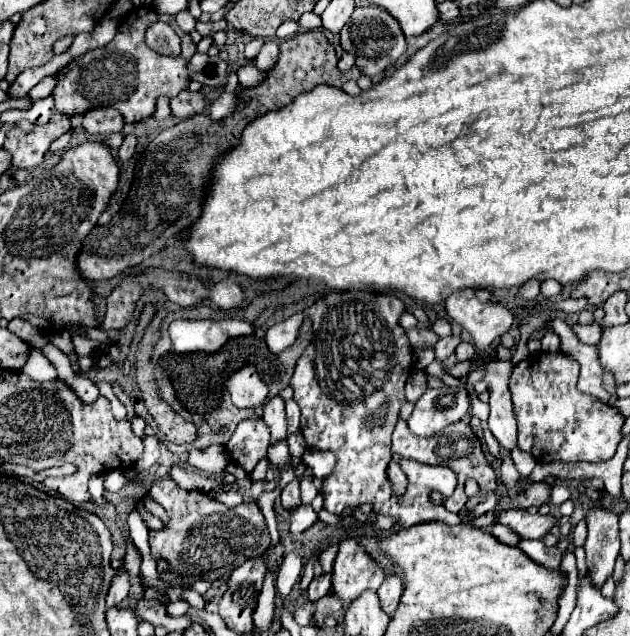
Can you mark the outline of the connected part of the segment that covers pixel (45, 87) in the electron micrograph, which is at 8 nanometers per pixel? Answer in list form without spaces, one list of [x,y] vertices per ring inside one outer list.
[[[51,74],[51,76],[45,76],[31,92],[29,92],[29,96],[31,96],[31,100],[35,102],[35,100],[39,100],[39,98],[45,98],[45,96],[49,96],[51,92],[53,92],[53,88],[55,88],[55,84],[57,84],[57,76],[59,74]]]

